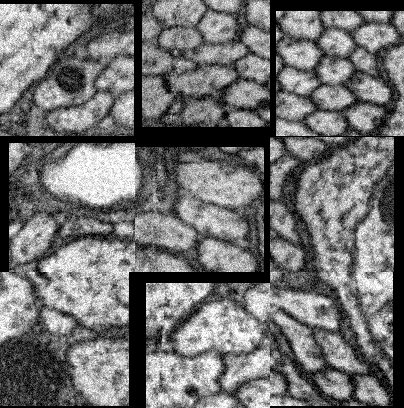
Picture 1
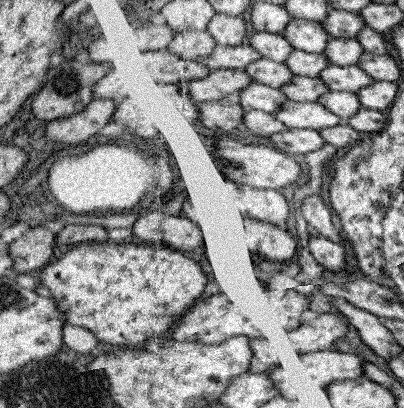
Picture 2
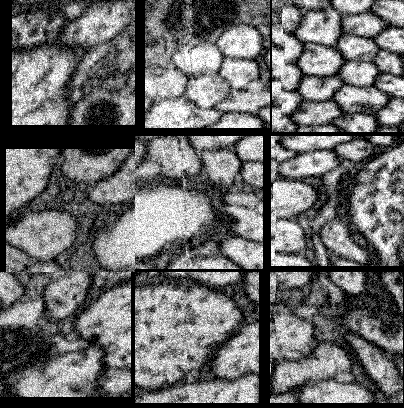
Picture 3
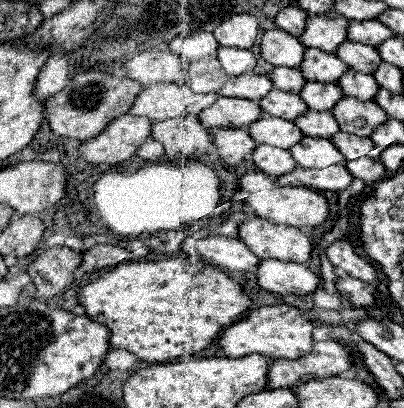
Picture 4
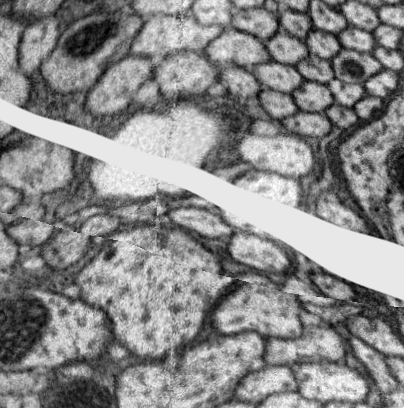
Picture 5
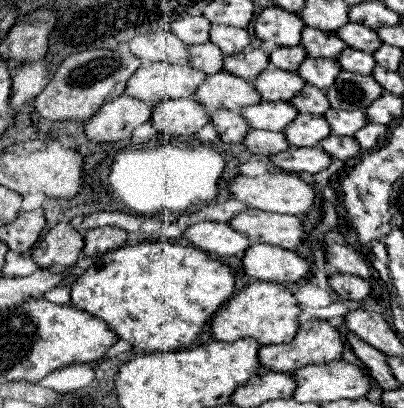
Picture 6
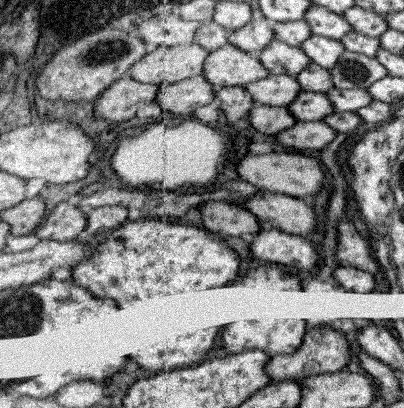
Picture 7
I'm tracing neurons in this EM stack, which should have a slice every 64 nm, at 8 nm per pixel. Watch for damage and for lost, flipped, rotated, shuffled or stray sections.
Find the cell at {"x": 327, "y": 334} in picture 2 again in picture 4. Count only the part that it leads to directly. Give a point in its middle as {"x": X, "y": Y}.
{"x": 327, "y": 359}

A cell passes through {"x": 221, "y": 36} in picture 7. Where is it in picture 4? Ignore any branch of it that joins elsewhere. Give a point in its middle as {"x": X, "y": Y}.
{"x": 207, "y": 77}

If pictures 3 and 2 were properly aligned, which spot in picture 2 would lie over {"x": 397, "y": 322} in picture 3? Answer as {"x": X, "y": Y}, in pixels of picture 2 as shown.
{"x": 400, "y": 295}

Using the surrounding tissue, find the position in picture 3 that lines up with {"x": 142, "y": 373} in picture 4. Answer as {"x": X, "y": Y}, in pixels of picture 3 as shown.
{"x": 144, "y": 398}

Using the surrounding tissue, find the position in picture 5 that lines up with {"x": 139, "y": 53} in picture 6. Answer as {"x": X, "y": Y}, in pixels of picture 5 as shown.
{"x": 153, "y": 6}

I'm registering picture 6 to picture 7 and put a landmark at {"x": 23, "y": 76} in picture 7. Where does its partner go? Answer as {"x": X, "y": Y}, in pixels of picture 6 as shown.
{"x": 24, "y": 93}

